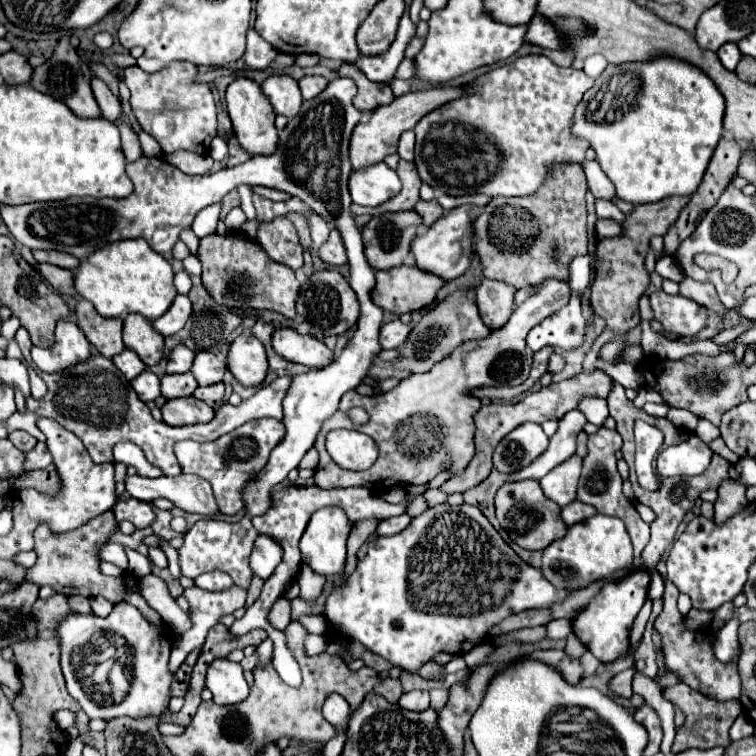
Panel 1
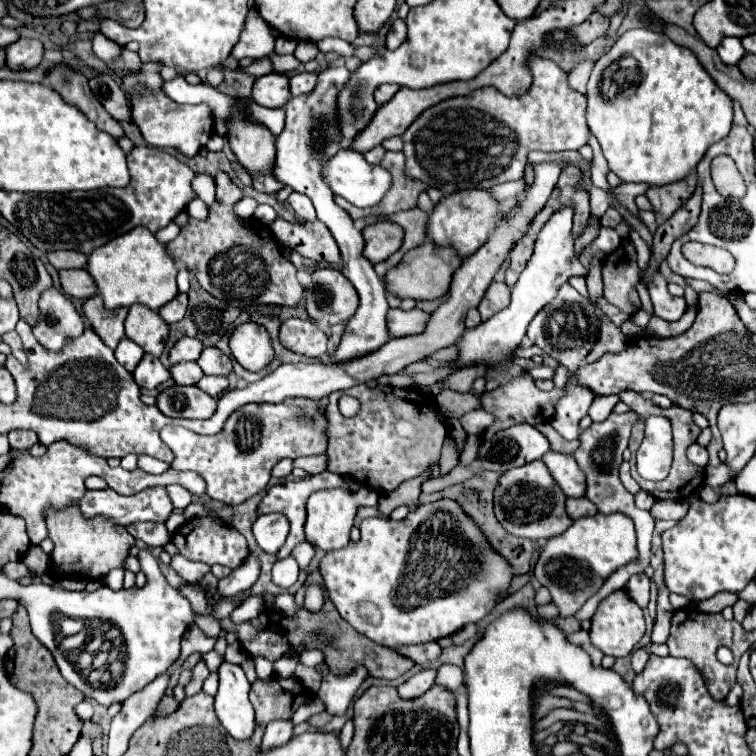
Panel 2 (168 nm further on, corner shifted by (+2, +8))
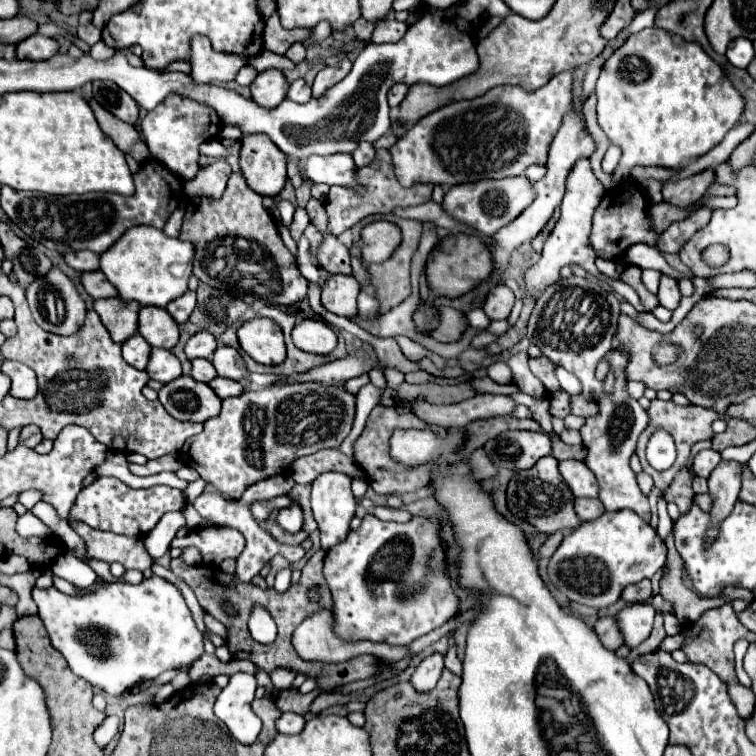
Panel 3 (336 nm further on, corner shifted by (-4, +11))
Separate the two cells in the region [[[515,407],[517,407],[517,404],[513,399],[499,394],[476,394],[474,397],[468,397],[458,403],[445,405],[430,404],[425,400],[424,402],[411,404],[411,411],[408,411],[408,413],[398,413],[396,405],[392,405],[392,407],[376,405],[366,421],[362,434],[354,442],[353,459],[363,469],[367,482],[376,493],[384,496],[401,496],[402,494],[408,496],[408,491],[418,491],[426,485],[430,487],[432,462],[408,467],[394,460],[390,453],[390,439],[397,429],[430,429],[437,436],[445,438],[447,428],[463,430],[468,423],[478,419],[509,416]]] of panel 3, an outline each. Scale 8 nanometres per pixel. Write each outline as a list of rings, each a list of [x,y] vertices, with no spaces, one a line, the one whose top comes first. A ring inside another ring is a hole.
[[[476,394],[458,403],[445,405],[416,402],[411,404],[411,412],[435,425],[463,430],[468,423],[489,417],[509,416],[517,407],[516,402],[506,395]]]
[[[376,405],[366,421],[366,426],[362,434],[356,439],[356,442],[354,442],[353,459],[356,460],[360,468],[363,469],[365,478],[370,487],[372,487],[376,493],[379,493],[379,495],[384,496],[401,496],[402,494],[408,496],[408,491],[418,491],[418,489],[422,489],[422,487],[426,487],[426,485],[430,487],[431,482],[432,462],[408,467],[392,458],[390,453],[390,439],[397,429],[430,429],[430,431],[437,434],[437,436],[442,438],[447,436],[446,427],[427,423],[423,421],[423,419],[420,419],[420,417],[417,417],[414,412],[398,413],[396,409],[396,405],[392,405],[392,407]]]

